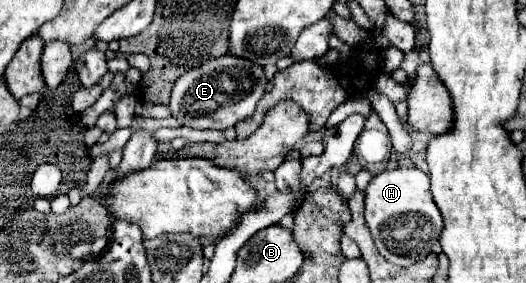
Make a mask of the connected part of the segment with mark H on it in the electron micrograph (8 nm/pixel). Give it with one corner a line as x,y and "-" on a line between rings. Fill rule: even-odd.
395,168
373,176
365,188
365,222
379,254
387,262
409,266
429,256
443,224
441,212
437,212
431,198
429,176
419,168

